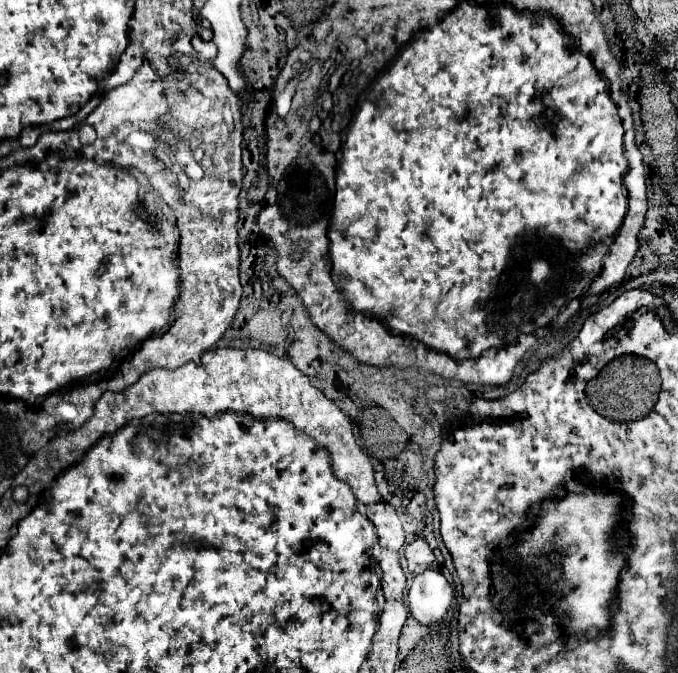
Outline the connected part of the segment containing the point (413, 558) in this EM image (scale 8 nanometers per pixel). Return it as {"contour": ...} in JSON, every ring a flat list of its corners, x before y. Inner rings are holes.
{"contour":[[417,538,415,542,405,546,405,558,415,564,431,564,435,560,429,544,423,538]]}

